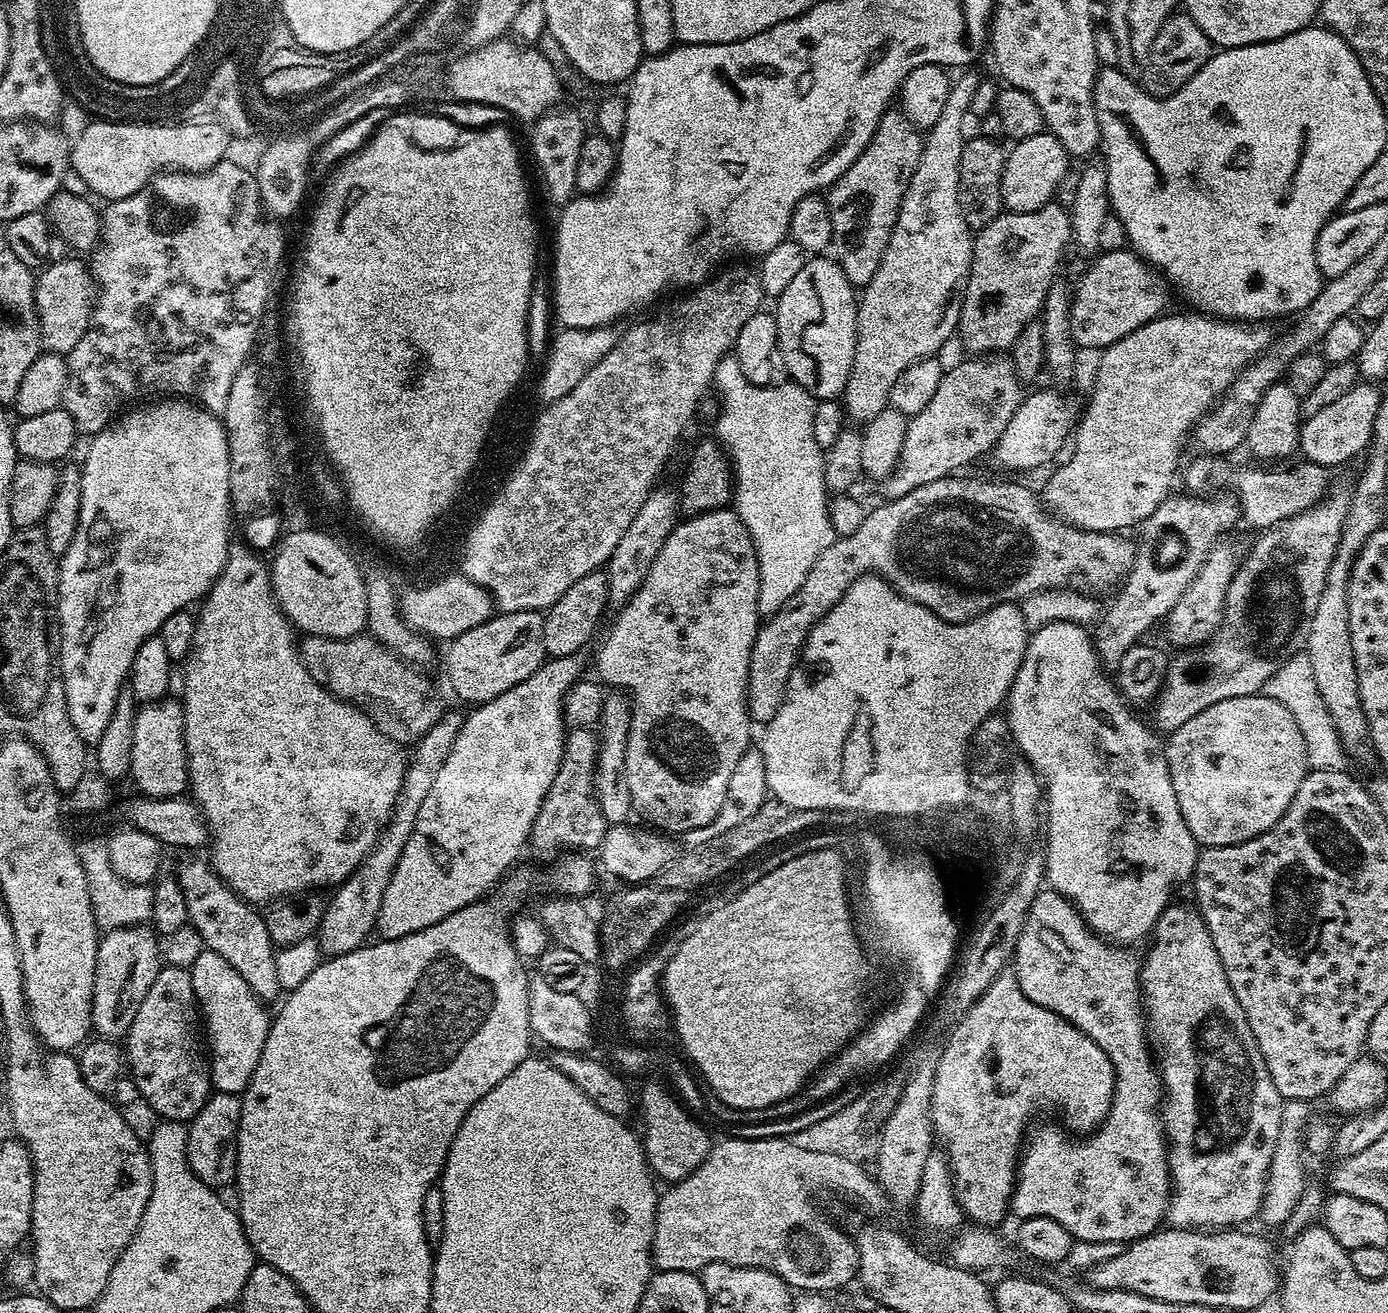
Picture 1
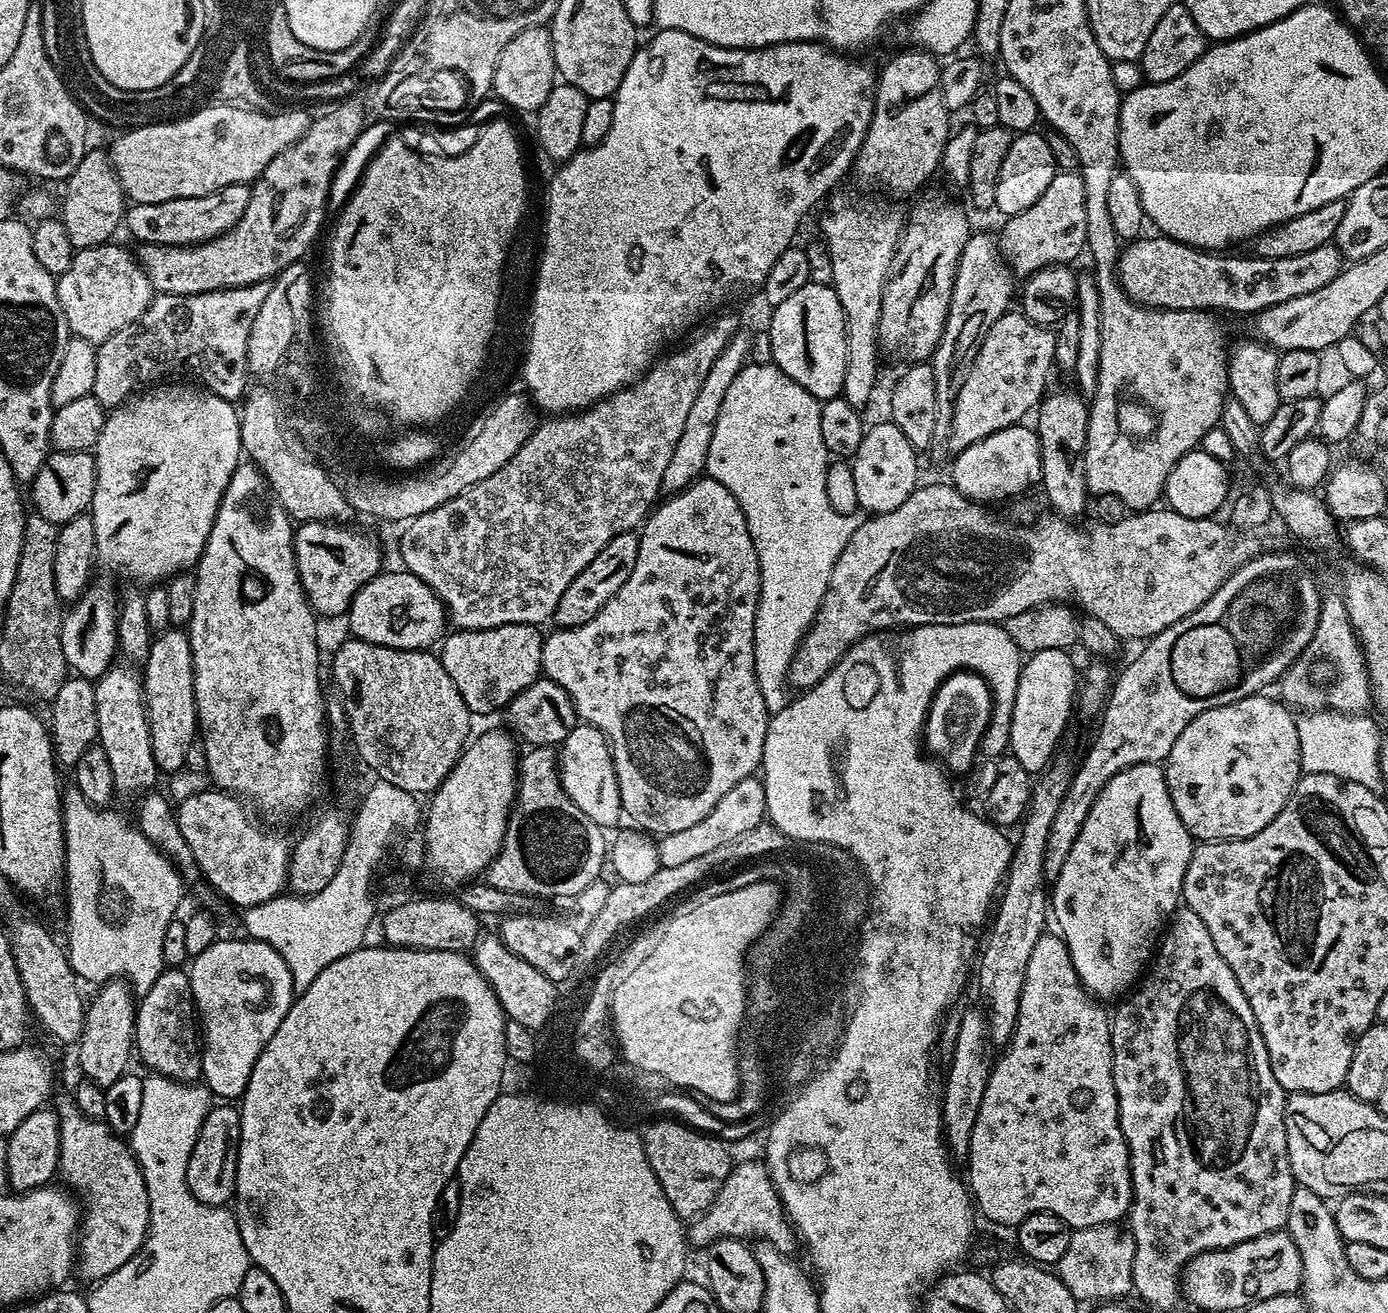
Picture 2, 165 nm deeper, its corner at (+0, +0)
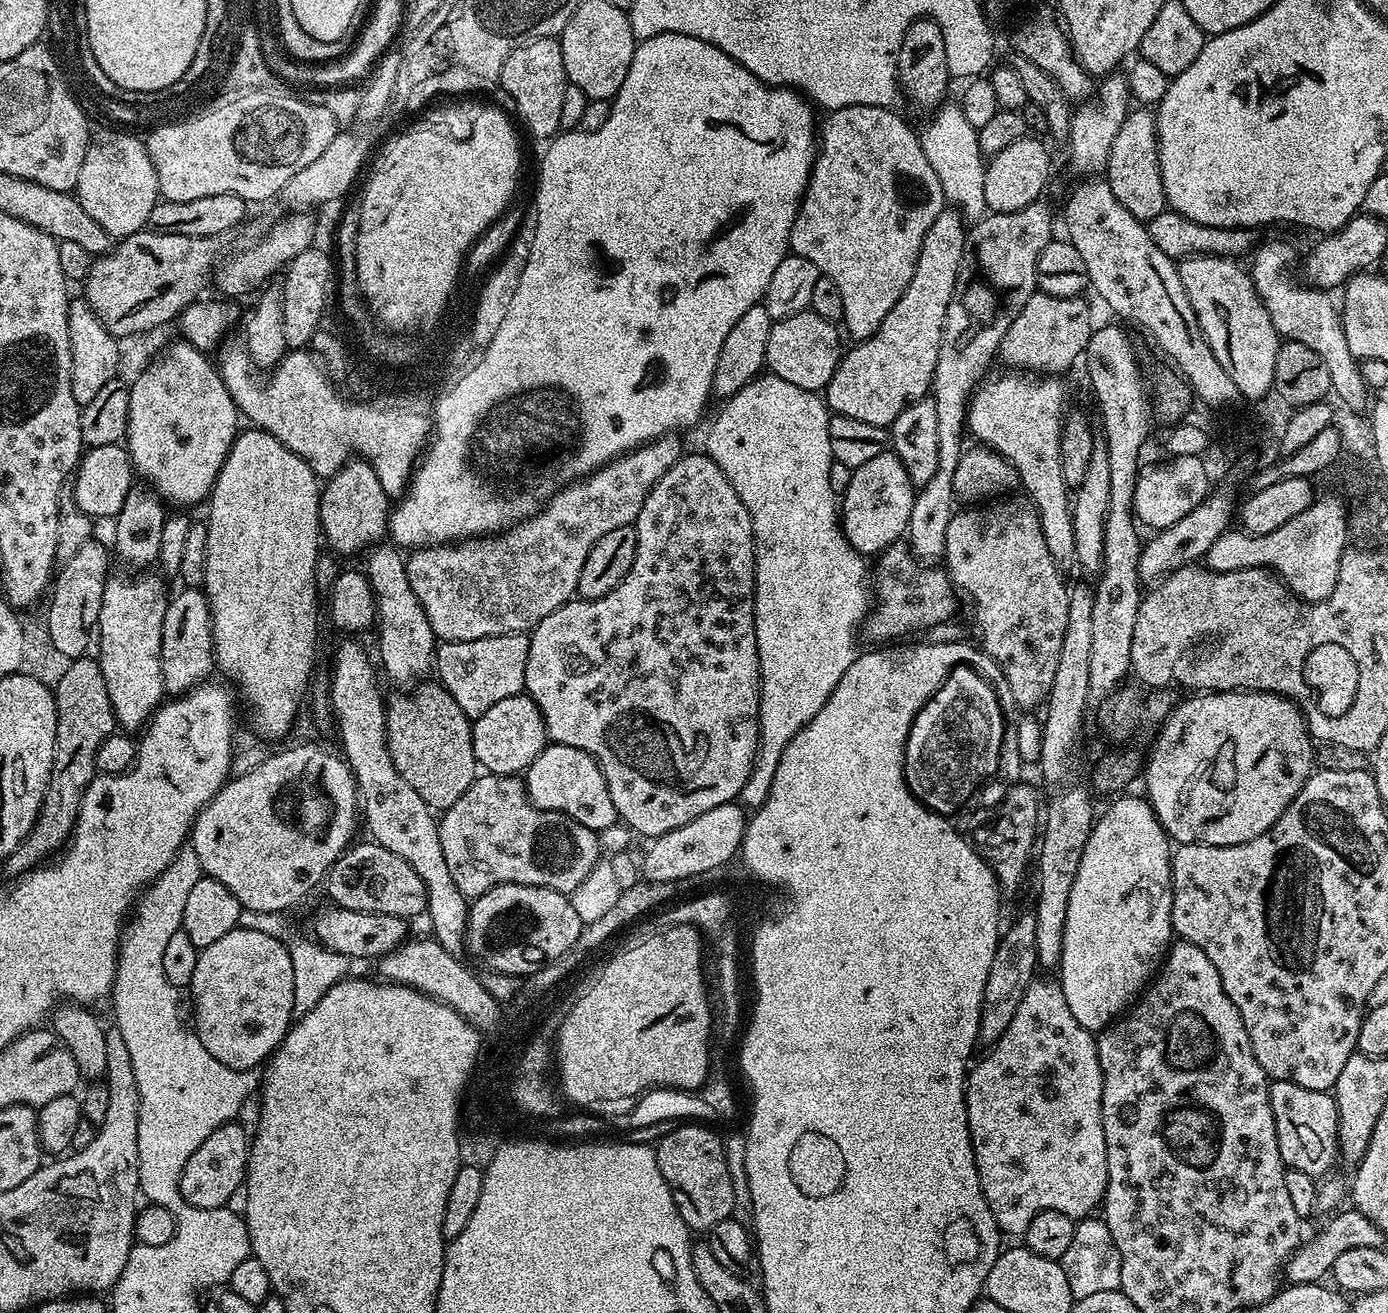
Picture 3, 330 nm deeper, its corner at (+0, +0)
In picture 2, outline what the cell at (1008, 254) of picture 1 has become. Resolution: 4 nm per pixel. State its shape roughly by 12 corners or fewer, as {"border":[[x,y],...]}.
{"border":[[1057,171],[1007,217],[1000,253],[1017,277],[1086,248],[1079,171]]}

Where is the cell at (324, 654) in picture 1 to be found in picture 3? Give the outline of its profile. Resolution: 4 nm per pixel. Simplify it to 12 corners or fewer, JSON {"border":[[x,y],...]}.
{"border":[[439,682],[388,696],[388,749],[433,810],[476,780],[472,720]]}

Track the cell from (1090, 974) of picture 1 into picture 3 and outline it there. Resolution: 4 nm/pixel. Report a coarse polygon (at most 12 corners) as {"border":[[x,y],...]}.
{"border":[[1033,979],[967,1073],[1001,1233],[1097,1211],[1096,1036]]}

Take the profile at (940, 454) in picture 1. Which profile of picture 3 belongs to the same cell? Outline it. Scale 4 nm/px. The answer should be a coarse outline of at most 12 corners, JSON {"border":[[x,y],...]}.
{"border":[[1037,290],[1000,343],[1012,370],[1060,374],[1094,331],[1080,296]]}

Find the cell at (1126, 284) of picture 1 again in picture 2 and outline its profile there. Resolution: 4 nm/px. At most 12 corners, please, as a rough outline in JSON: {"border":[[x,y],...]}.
{"border":[[1145,235],[1124,293],[1166,312],[1255,314],[1322,290],[1335,243],[1261,260]]}

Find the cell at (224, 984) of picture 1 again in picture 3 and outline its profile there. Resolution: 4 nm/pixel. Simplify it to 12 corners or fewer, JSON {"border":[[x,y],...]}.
{"border":[[237,926],[199,949],[196,1037],[239,1072],[294,1020],[280,936]]}

